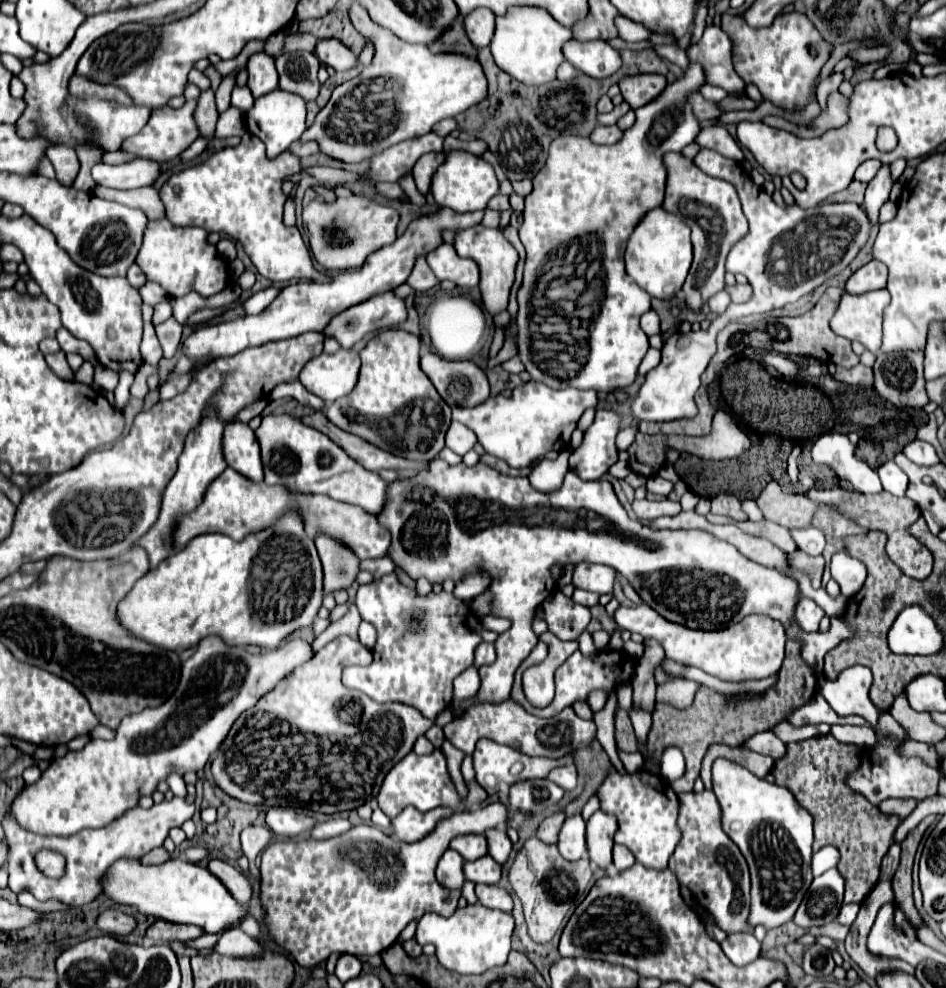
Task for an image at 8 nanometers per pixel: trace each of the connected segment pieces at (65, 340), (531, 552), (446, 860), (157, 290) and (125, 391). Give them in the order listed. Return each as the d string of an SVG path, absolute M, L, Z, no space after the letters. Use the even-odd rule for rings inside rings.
M58 329L58 333L56 333L56 339L58 339L58 343L60 343L60 347L62 347L62 351L64 353L78 353L78 355L82 355L84 359L90 359L90 357L94 357L94 353L92 353L92 349L90 349L90 345L86 343L86 341L80 341L80 339L76 339L68 329Z
M434 459L430 467L426 471L420 471L416 477L392 483L390 493L392 505L388 505L388 509L378 515L378 521L382 521L382 525L388 527L388 531L392 533L390 557L412 579L426 577L430 583L442 583L450 577L458 581L462 575L474 573L478 569L486 569L492 575L490 591L494 593L494 611L496 615L510 619L512 627L496 639L496 665L480 667L482 687L476 697L484 697L484 701L504 701L510 697L516 669L538 643L538 637L532 633L530 627L534 619L534 609L542 605L542 601L556 589L550 567L560 561L588 561L616 569L630 581L636 593L658 615L688 629L720 631L734 623L740 623L748 615L768 615L770 619L782 621L786 629L790 627L790 637L804 643L802 657L804 661L808 661L814 673L822 671L824 655L828 651L832 651L842 641L854 637L854 629L849 627L844 616L833 617L833 627L826 633L800 633L800 629L792 625L792 609L798 601L798 585L794 579L782 575L778 569L764 567L742 557L736 547L716 537L710 537L710 533L698 529L654 531L638 521L632 521L620 505L612 483L604 479L584 481L576 473L568 471L564 477L564 485L558 491L542 493L536 491L526 477L506 477L486 463L466 467L464 463L448 465L442 459Z
M448 849L440 861L438 861L438 869L436 869L436 879L440 881L440 885L448 887L448 889L456 889L462 891L462 885L466 881L464 877L464 859L460 853Z
M152 281L144 283L138 291L140 291L140 295L142 295L142 301L148 303L148 305L156 305L156 303L160 303L160 301L170 299L168 293L166 293L158 283L152 283Z
M120 373L120 383L118 383L118 387L114 389L114 405L116 405L118 411L124 411L124 407L128 405L132 381L134 381L134 379L130 377L130 373Z

